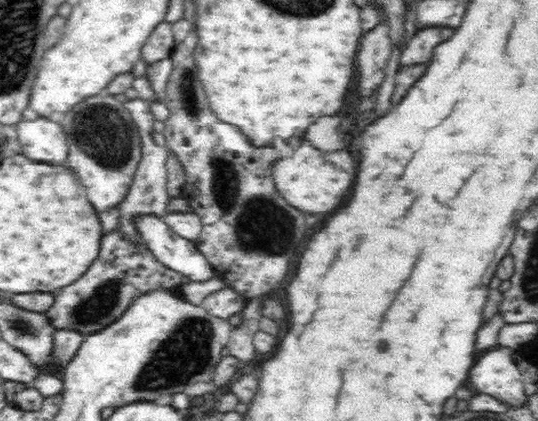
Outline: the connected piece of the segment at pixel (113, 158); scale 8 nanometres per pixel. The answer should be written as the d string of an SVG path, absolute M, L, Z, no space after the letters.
M97 94L65 112L63 129L67 134L67 165L79 171L79 179L87 189L89 203L97 213L105 213L125 201L142 156L139 129L136 128L125 103L109 94Z

